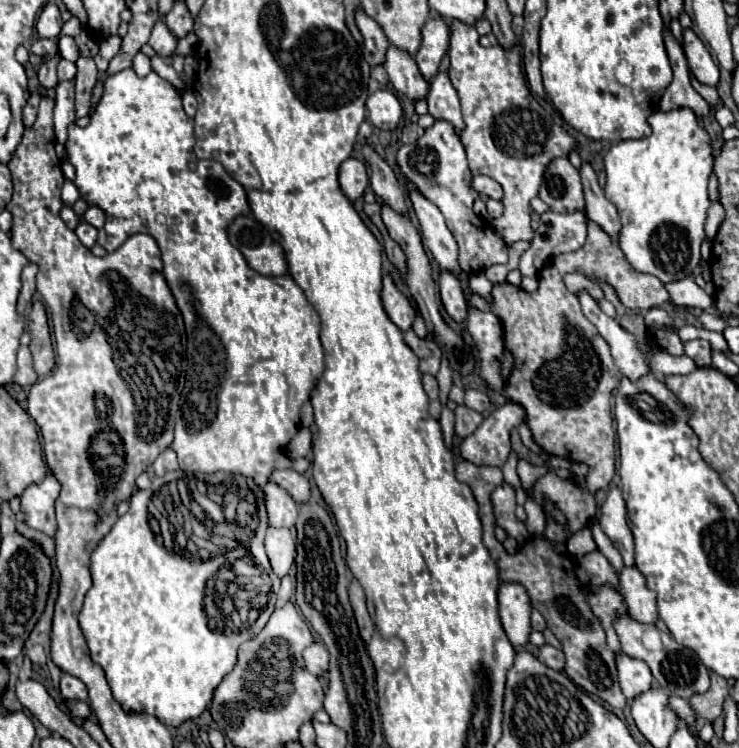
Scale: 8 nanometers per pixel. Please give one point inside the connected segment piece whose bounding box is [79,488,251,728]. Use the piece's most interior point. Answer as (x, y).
(143, 619)

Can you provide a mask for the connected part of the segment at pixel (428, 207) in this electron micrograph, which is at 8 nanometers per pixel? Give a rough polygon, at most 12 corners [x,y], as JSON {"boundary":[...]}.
{"boundary":[[407,182],[423,240],[443,270],[461,278],[457,242],[431,200]]}

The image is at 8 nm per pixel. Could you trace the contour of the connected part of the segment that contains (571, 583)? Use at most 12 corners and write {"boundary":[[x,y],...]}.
{"boundary":[[459,462],[499,578],[527,588],[567,676],[623,710],[615,654],[571,558],[551,540],[507,554],[493,534],[499,468]]}

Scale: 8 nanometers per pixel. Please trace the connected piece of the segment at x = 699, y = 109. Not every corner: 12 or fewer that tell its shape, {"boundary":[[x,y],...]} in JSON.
{"boundary":[[665,30],[673,80],[661,98],[661,110],[687,106],[703,120],[709,104],[689,82],[683,48]]}

